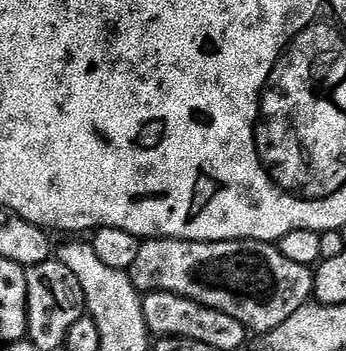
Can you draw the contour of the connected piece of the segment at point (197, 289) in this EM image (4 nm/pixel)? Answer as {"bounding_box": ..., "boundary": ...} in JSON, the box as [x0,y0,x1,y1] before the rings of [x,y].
{"bounding_box":[130,239,316,333],"boundary":[[[150,239],[141,242],[138,261],[134,261],[130,278],[137,292],[165,291],[178,297],[186,297],[195,303],[206,305],[234,317],[249,332],[267,333],[278,329],[298,309],[313,298],[316,277],[311,267],[294,265],[282,257],[279,246],[261,243],[254,239],[227,239],[217,243],[189,243],[186,239]]]}

